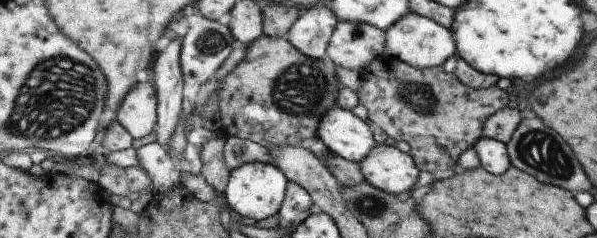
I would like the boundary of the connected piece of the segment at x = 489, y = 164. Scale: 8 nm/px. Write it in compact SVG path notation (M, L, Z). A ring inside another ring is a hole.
M480 137L480 141L476 141L472 145L472 149L474 149L475 157L478 158L480 166L488 173L500 175L506 169L511 168L506 146L501 141Z

